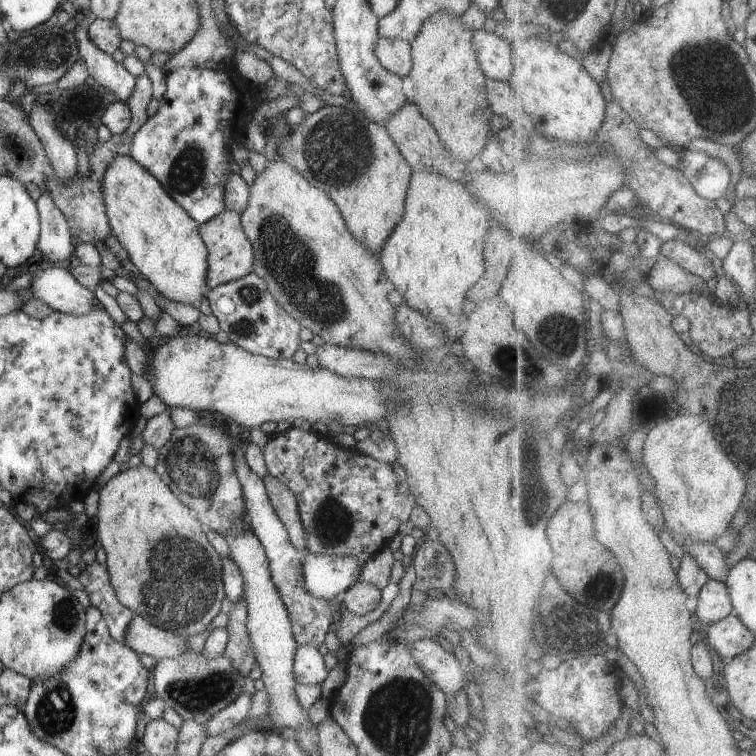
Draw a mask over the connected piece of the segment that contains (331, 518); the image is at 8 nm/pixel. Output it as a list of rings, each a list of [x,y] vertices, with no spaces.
[[[295,427],[273,434],[261,450],[268,473],[296,496],[298,514],[306,530],[306,550],[311,554],[353,557],[364,564],[382,548],[389,546],[399,532],[400,525],[411,519],[417,503],[410,491],[406,470],[398,462],[379,462],[354,448],[340,446],[330,435],[324,436]]]

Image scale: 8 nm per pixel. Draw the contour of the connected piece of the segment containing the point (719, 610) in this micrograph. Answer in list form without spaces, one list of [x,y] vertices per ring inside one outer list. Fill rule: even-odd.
[[[711,578],[699,596],[699,605],[695,613],[697,620],[704,624],[718,623],[735,615],[730,586],[726,582]]]

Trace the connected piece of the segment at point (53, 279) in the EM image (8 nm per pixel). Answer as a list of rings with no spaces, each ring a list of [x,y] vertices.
[[[49,267],[38,271],[32,280],[32,297],[52,310],[76,316],[86,316],[94,308],[100,308],[101,303],[95,292],[90,292],[82,286],[70,270]]]

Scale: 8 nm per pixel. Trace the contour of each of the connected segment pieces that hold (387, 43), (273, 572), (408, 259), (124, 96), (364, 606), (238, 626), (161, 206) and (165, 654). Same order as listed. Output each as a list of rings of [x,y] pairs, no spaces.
[[[379,36],[374,46],[374,54],[388,72],[402,78],[409,76],[413,66],[410,43]]]
[[[230,435],[230,440],[234,444],[236,456],[234,456],[234,472],[240,480],[242,486],[242,496],[244,496],[245,516],[252,524],[253,534],[258,538],[261,546],[264,548],[270,575],[274,582],[274,587],[278,590],[288,615],[290,616],[290,623],[292,624],[292,631],[294,639],[298,645],[308,645],[312,647],[319,647],[325,642],[326,634],[330,631],[332,625],[332,608],[328,601],[310,596],[304,588],[304,580],[302,578],[302,566],[300,564],[300,554],[292,546],[289,540],[288,532],[278,520],[276,512],[272,508],[269,497],[265,490],[263,478],[258,474],[254,474],[245,460],[245,453],[240,450],[238,446],[238,438]]]
[[[412,172],[402,222],[394,228],[392,240],[386,240],[380,252],[380,264],[404,298],[405,306],[420,314],[424,312],[428,320],[440,324],[455,347],[466,292],[482,279],[486,270],[486,232],[488,210],[476,204],[461,181],[452,182],[436,172]]]
[[[78,11],[75,19],[78,22],[78,28],[73,34],[78,40],[79,59],[86,62],[88,75],[92,76],[102,88],[106,88],[106,92],[112,92],[112,96],[116,96],[117,101],[128,105],[130,94],[134,92],[134,86],[137,84],[137,78],[132,76],[122,63],[116,62],[111,55],[99,50],[90,42],[88,26],[91,18]]]
[[[356,580],[341,596],[349,612],[366,615],[379,607],[381,594],[381,590],[376,586]]]
[[[245,602],[235,604],[234,610],[229,614],[226,628],[226,646],[224,654],[230,658],[232,666],[242,675],[248,676],[257,665],[254,650],[250,644],[247,630],[247,608]]]
[[[126,154],[114,156],[114,160],[106,166],[106,174],[102,178],[102,194],[111,234],[128,252],[130,261],[136,267],[135,271],[150,281],[156,291],[169,301],[199,306],[205,297],[208,252],[199,234],[199,225],[190,218],[188,212],[170,198],[150,170],[142,168],[142,164]]]
[[[135,616],[128,626],[124,645],[132,648],[138,655],[147,654],[157,661],[174,659],[190,650],[188,637],[158,628],[143,620],[142,616]]]

